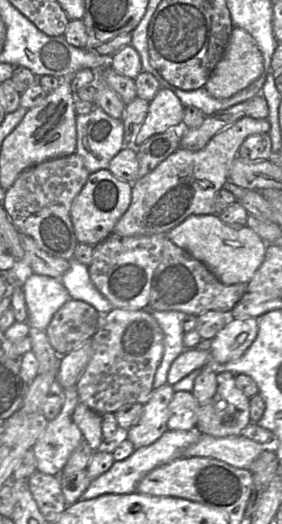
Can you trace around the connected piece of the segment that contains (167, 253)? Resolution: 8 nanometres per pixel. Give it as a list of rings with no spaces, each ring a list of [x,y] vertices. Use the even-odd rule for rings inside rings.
[[[166,238],[159,265],[154,271],[148,308],[157,311],[179,311],[198,316],[208,311],[228,315],[241,300],[248,283],[225,285],[200,261]]]

